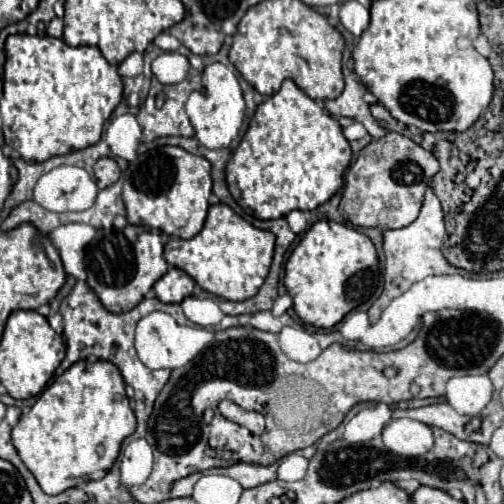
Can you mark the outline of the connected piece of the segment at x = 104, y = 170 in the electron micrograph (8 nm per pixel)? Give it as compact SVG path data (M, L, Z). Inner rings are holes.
M102 158L98 160L98 164L94 166L94 176L96 176L96 184L100 190L112 186L114 182L118 182L120 178L120 168L112 158Z

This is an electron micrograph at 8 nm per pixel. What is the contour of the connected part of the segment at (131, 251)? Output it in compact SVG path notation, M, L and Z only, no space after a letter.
M126 226L124 230L102 230L86 248L86 272L88 284L104 304L108 312L120 314L132 310L144 294L168 272L164 260L164 246L168 236L162 232L150 232L140 226Z

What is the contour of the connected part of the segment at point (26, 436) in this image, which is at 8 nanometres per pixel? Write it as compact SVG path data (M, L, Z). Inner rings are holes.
M80 360L58 376L20 418L12 430L12 442L40 488L56 496L80 482L102 480L116 462L122 440L134 428L136 418L118 368L106 360L94 364Z

